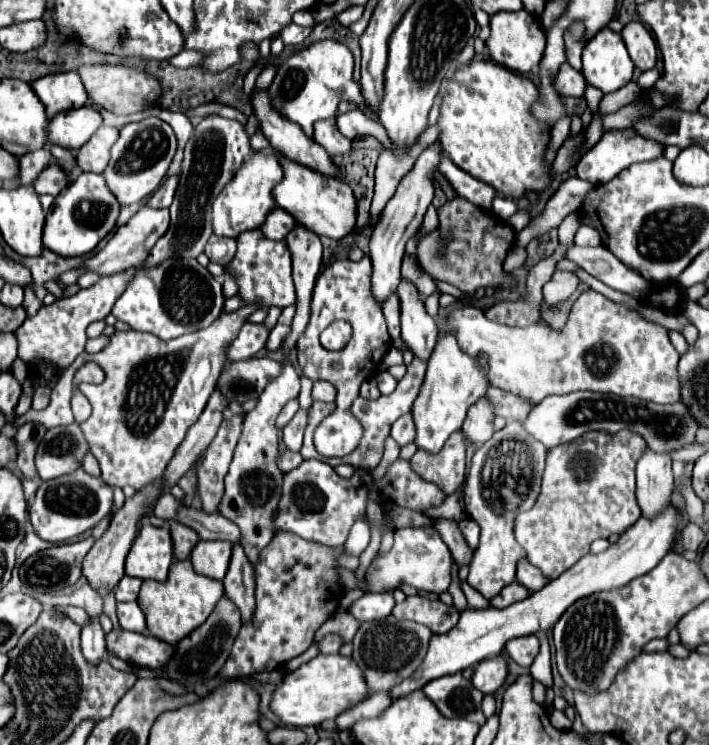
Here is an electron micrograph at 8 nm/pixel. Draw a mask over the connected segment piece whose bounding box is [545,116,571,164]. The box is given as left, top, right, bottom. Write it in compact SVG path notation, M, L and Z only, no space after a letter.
M566 116L559 120L551 130L551 139L548 149L546 150L545 158L548 164L551 164L557 154L558 148L562 146L563 142L570 134L571 117Z

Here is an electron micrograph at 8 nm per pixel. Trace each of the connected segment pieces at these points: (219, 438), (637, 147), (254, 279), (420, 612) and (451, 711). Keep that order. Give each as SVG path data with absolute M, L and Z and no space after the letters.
M234 416L230 422L222 420L216 438L208 446L204 460L198 464L198 496L204 512L218 512L224 494L224 476L242 432L242 420L242 416Z
M632 128L606 130L602 138L598 140L598 144L592 150L588 150L582 156L582 160L576 164L576 170L582 180L588 180L598 186L598 184L606 184L608 180L612 180L616 174L620 174L630 164L654 160L654 158L660 158L662 154L664 154L664 146L660 146L660 142L648 142L648 138L640 138L640 134L636 134L636 130Z
M260 228L246 230L236 238L238 252L234 260L228 264L228 270L238 278L238 294L242 296L242 304L260 304L262 308L270 306L290 306L296 302L296 292L292 284L292 262L288 254L288 244L284 240L272 242L264 238Z
M420 594L408 596L404 602L396 604L392 614L396 614L396 618L420 622L420 624L428 626L434 634L446 634L458 622L456 608L436 602L436 600L428 600Z
M462 674L436 678L424 686L424 692L446 718L468 718L478 726L486 722L480 708L482 694L472 686L472 680L466 680Z

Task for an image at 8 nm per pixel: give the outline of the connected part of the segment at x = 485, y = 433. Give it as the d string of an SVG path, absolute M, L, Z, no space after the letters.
M480 398L480 402L468 408L468 416L464 420L462 432L466 436L466 442L474 442L476 446L482 446L486 440L492 438L494 410L492 406L488 406L488 398Z

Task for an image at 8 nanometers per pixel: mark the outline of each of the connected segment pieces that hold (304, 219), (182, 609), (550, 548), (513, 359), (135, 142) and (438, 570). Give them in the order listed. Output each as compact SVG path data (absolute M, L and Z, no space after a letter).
M278 156L282 168L284 168L284 180L274 188L276 204L284 210L288 210L296 222L306 226L318 236L326 236L332 240L342 240L346 234L350 234L356 226L356 198L352 188L338 180L338 178L326 178L306 166L300 166L292 160L286 160Z
M174 560L172 570L164 582L144 580L142 590L138 594L138 606L142 608L148 632L168 644L176 644L186 638L196 626L204 624L208 614L212 614L216 602L224 594L224 586L220 580L212 580L208 576L196 574L190 560Z
M622 430L614 436L586 432L548 452L542 492L532 510L516 516L518 544L528 552L528 560L548 578L558 578L574 566L590 552L594 540L622 534L640 518L640 506L634 496L634 468L644 450L646 442L640 434Z
M592 288L580 294L566 326L558 332L538 324L512 328L490 322L474 306L456 308L444 332L450 330L456 332L460 348L468 354L488 354L492 386L520 394L536 404L550 394L570 394L576 390L636 396L658 404L680 400L680 380L676 374L680 356L670 344L668 330L646 320L636 308L612 302Z
M146 118L134 124L128 124L120 130L116 144L110 150L110 162L104 170L104 180L110 192L120 204L134 204L148 198L154 190L160 188L168 166L176 152L176 136L172 128L160 118Z
M398 528L394 546L388 554L374 558L366 572L370 592L390 592L400 584L410 584L426 592L446 592L450 586L452 556L436 528Z

